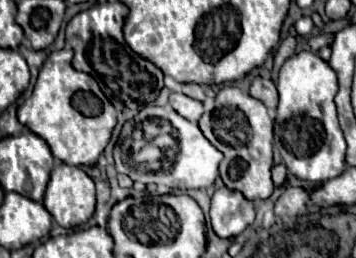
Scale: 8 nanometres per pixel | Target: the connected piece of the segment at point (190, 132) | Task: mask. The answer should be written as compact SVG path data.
M149 104L145 110L149 110L149 116L145 118L163 118L163 120L169 120L173 130L175 130L175 138L179 140L179 152L177 152L177 158L175 158L175 164L167 170L167 172L137 172L133 166L129 166L125 160L123 160L123 152L119 152L119 146L115 146L115 166L117 166L117 172L125 172L127 176L131 176L135 182L143 182L143 184L149 184L149 182L155 182L155 184L167 184L171 186L173 190L205 190L209 186L213 186L215 178L219 176L219 162L223 160L223 152L219 152L205 136L203 132L199 130L199 126L195 122L189 122L185 120L183 116L179 116L169 104L159 108L159 106L153 106Z

